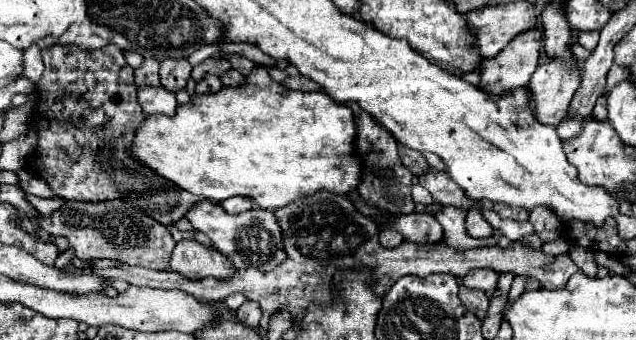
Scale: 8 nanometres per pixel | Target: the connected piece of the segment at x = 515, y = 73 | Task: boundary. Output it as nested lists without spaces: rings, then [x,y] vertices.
[[[537,29],[519,33],[519,37],[501,49],[497,57],[483,59],[479,87],[491,95],[527,87],[527,81],[531,81],[531,75],[539,65],[541,49],[543,37]]]

